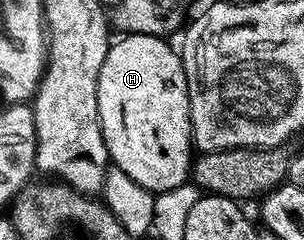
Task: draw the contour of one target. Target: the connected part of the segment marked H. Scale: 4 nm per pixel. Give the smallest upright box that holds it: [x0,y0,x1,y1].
[98,34,194,193]

